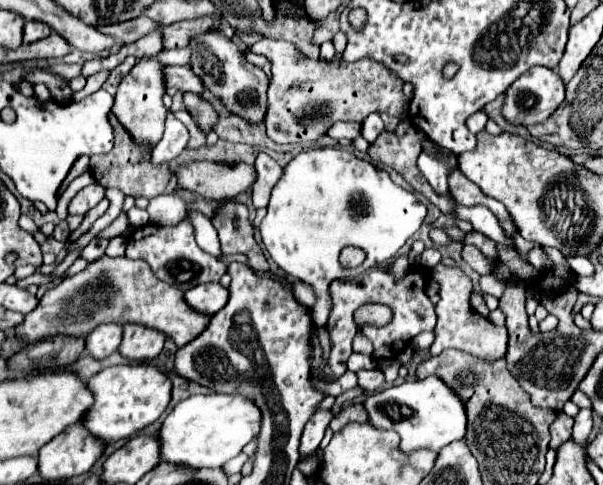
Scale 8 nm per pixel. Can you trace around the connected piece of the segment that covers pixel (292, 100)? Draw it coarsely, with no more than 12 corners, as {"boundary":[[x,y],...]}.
{"boundary":[[262,37],[266,133],[314,143],[338,121],[404,119],[402,79],[374,59],[310,59]]}

